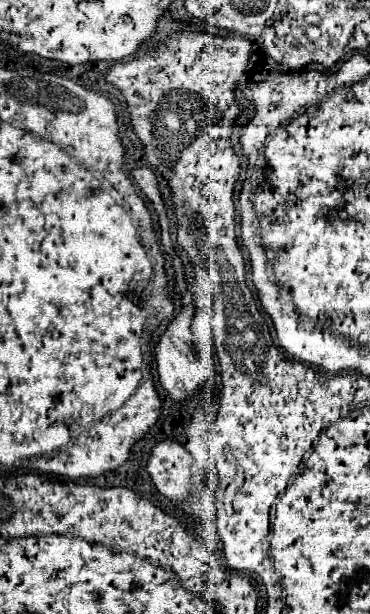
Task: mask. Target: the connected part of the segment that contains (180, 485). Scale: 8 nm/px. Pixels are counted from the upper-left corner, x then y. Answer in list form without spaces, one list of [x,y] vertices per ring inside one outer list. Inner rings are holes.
[[[162,440],[152,448],[146,464],[154,486],[170,500],[184,500],[190,494],[192,456],[176,440]]]

